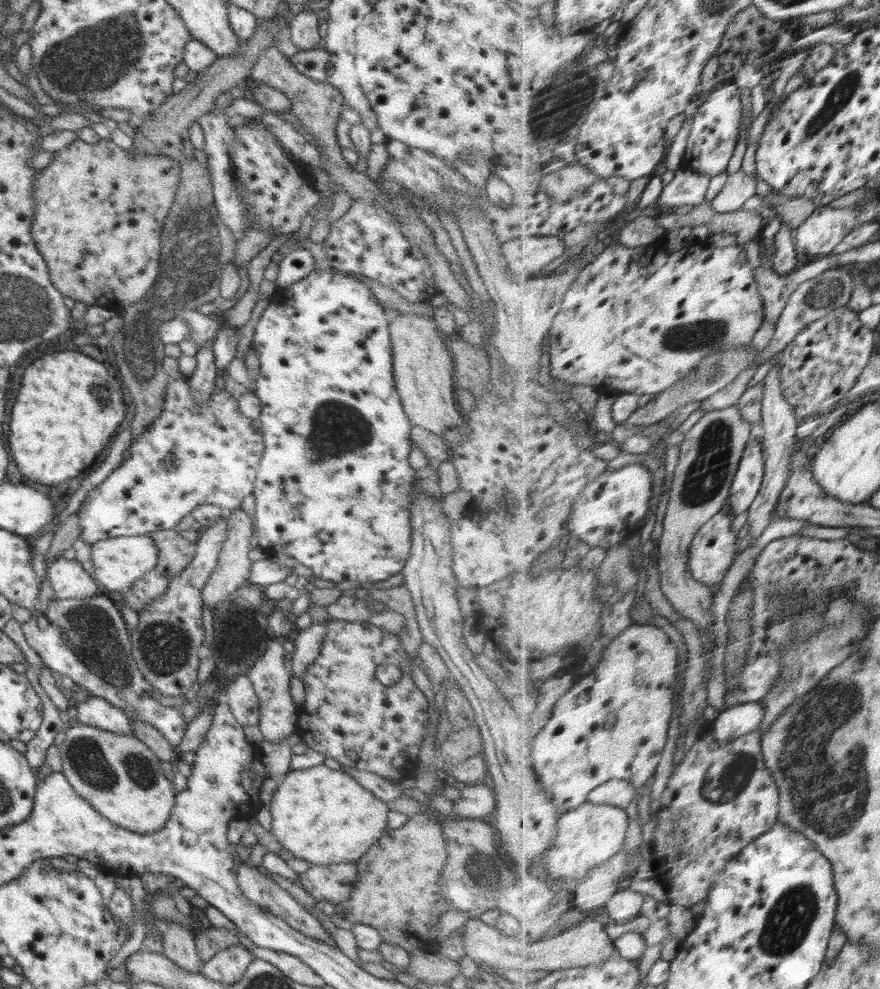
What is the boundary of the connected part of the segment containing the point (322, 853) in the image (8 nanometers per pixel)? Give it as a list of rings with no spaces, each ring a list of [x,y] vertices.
[[[322,763],[287,773],[272,795],[269,811],[272,834],[283,848],[324,867],[362,858],[387,829],[389,808],[344,769],[330,769]]]

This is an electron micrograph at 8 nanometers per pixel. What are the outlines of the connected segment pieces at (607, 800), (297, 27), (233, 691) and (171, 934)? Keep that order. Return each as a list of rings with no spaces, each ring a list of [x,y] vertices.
[[[615,779],[606,782],[590,793],[588,801],[597,805],[616,805],[624,807],[630,806],[638,792],[638,786],[632,784],[630,780]]]
[[[305,7],[295,15],[291,15],[288,25],[291,32],[291,40],[295,48],[300,51],[316,49],[322,43],[318,33],[319,18],[314,14],[314,7]]]
[[[246,675],[228,685],[224,699],[234,718],[242,726],[259,725],[259,698]]]
[[[164,921],[168,924],[163,934],[163,952],[174,964],[188,972],[199,972],[204,963],[197,955],[195,933],[173,921]]]

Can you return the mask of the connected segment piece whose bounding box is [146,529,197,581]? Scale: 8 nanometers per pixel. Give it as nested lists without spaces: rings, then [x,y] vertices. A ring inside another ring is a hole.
[[[157,530],[146,534],[154,539],[159,557],[155,571],[171,581],[176,578],[196,556],[197,544],[184,539],[176,530]]]

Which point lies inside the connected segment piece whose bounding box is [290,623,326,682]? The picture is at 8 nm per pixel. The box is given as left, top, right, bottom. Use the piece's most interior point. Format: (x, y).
(307, 643)

